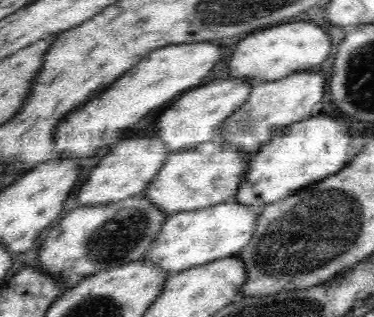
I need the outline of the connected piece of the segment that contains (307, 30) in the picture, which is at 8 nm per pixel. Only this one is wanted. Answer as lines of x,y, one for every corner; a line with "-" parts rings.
292,22
254,32
236,46
230,58
226,58
230,64
230,76
250,80
248,83
254,85
286,78
302,68
322,64
332,52
332,38
326,30
328,28
322,28
316,22

